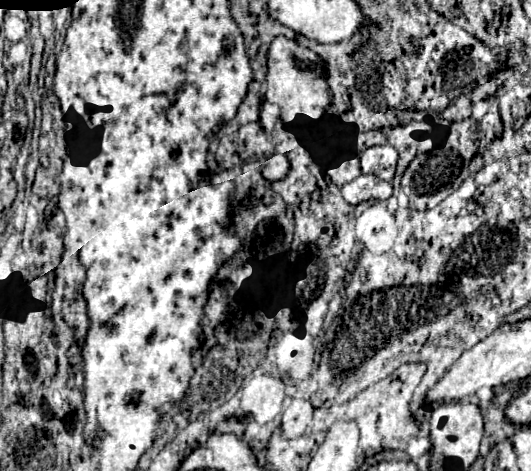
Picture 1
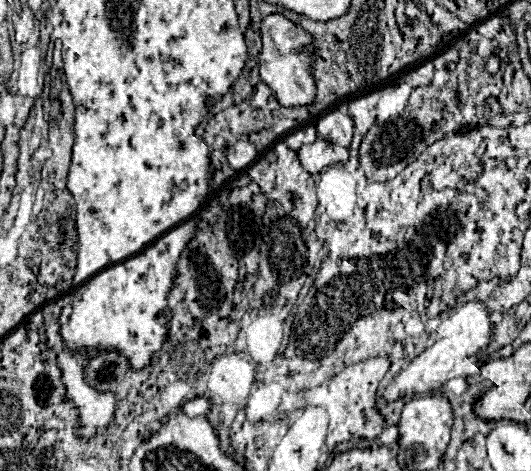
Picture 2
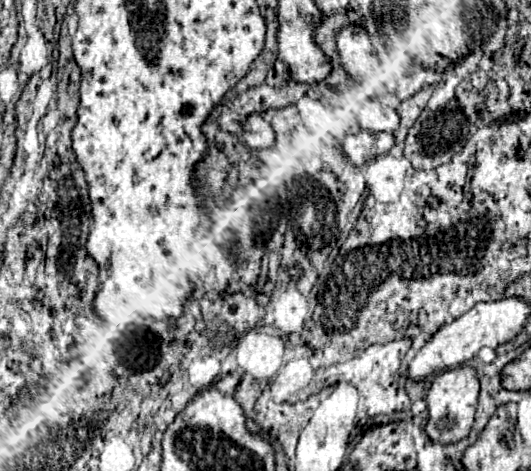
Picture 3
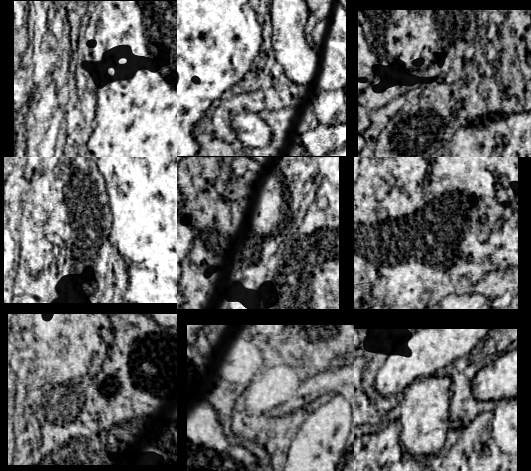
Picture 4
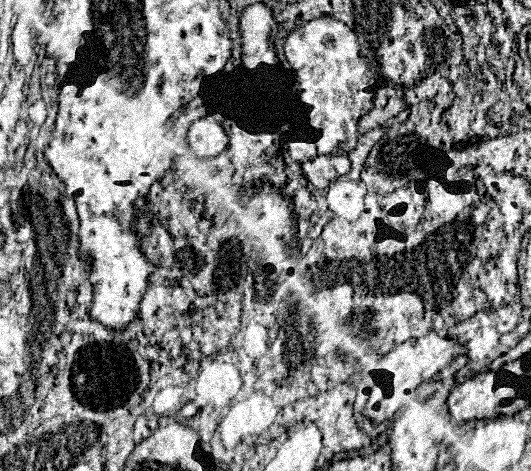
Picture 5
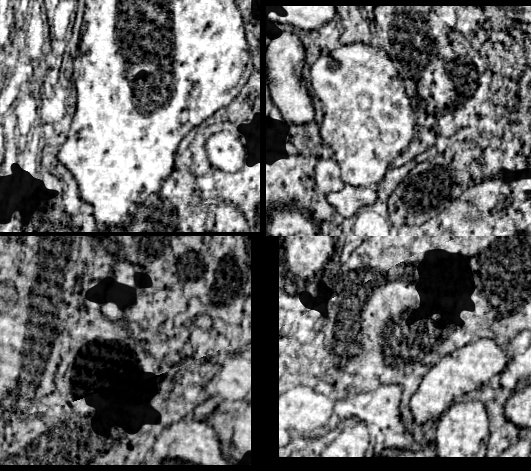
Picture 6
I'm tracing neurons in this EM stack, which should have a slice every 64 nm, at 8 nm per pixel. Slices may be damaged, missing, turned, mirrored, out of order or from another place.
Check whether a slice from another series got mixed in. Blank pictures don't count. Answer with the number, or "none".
none

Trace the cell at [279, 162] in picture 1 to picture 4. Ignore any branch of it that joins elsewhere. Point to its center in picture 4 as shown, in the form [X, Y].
[251, 130]

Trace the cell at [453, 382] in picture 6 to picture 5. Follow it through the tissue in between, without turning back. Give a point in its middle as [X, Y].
[415, 362]

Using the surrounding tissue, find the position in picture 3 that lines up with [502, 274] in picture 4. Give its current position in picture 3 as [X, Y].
[529, 286]

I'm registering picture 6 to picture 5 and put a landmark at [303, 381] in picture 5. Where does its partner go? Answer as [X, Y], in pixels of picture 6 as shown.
[355, 373]

